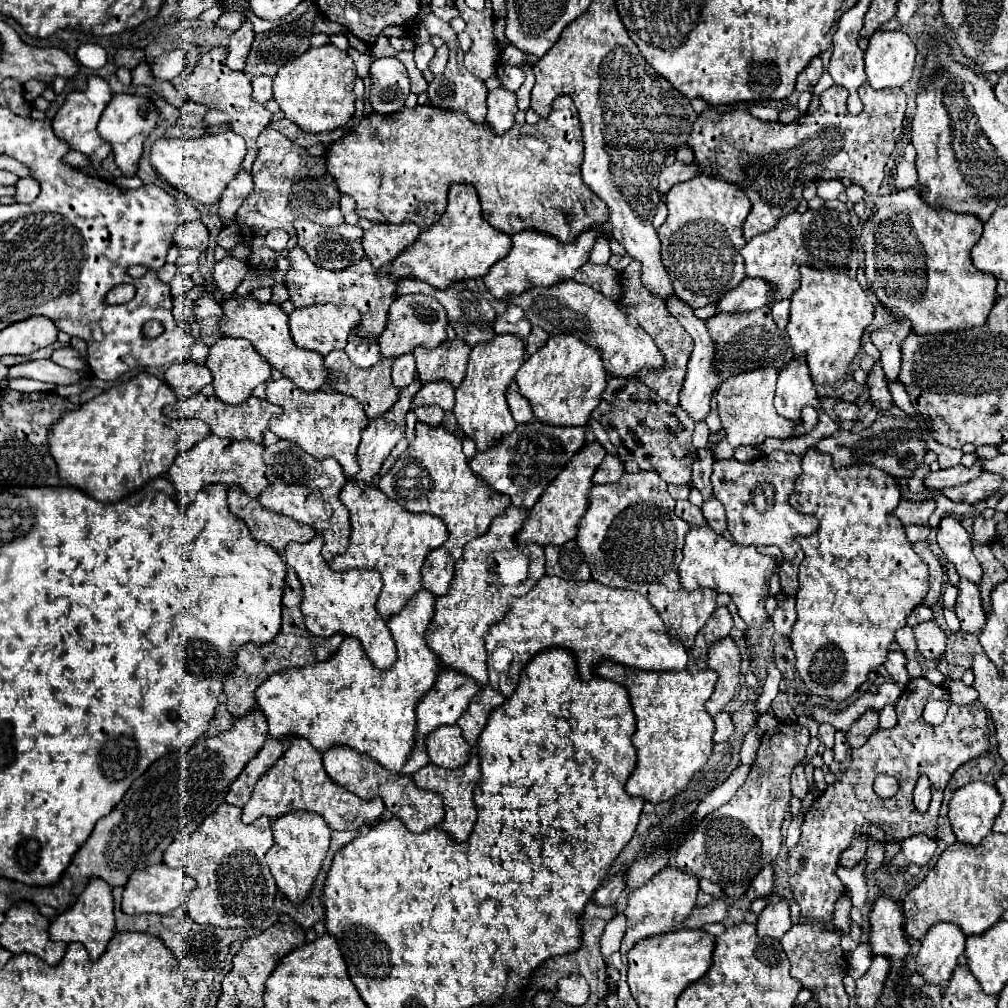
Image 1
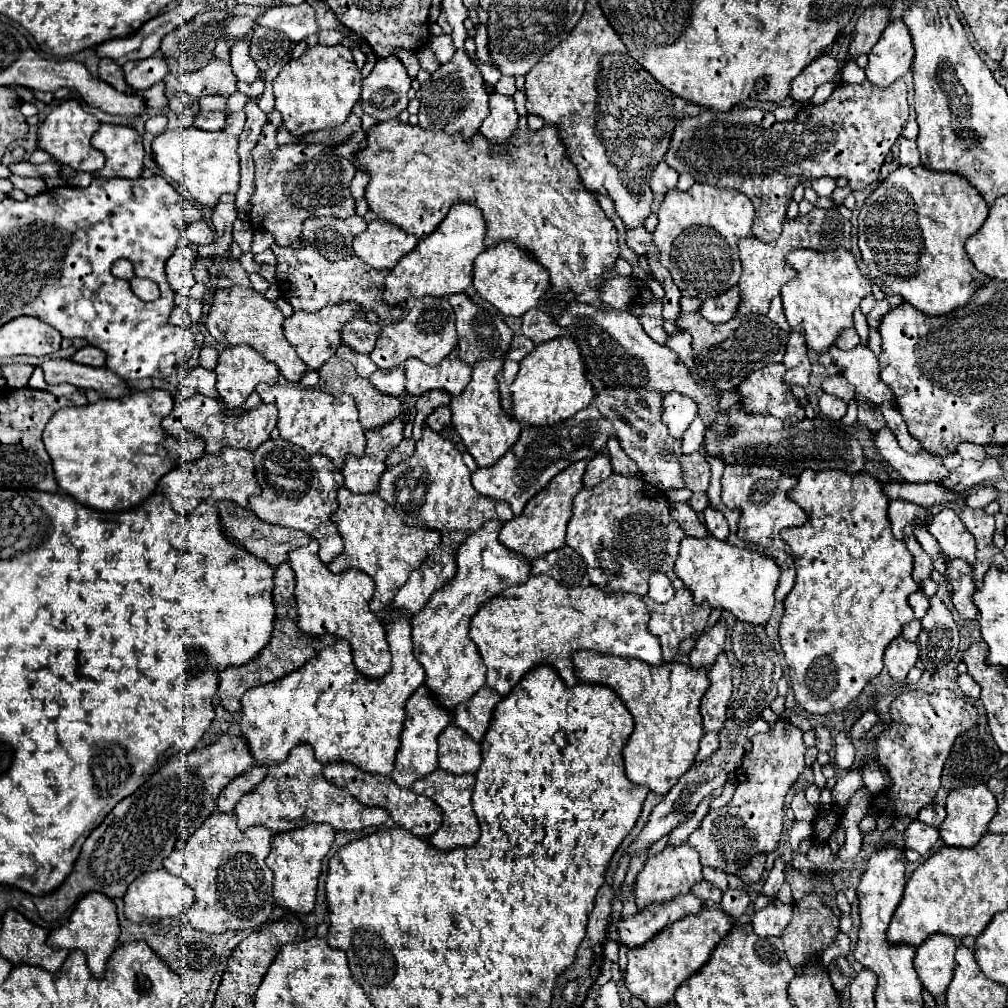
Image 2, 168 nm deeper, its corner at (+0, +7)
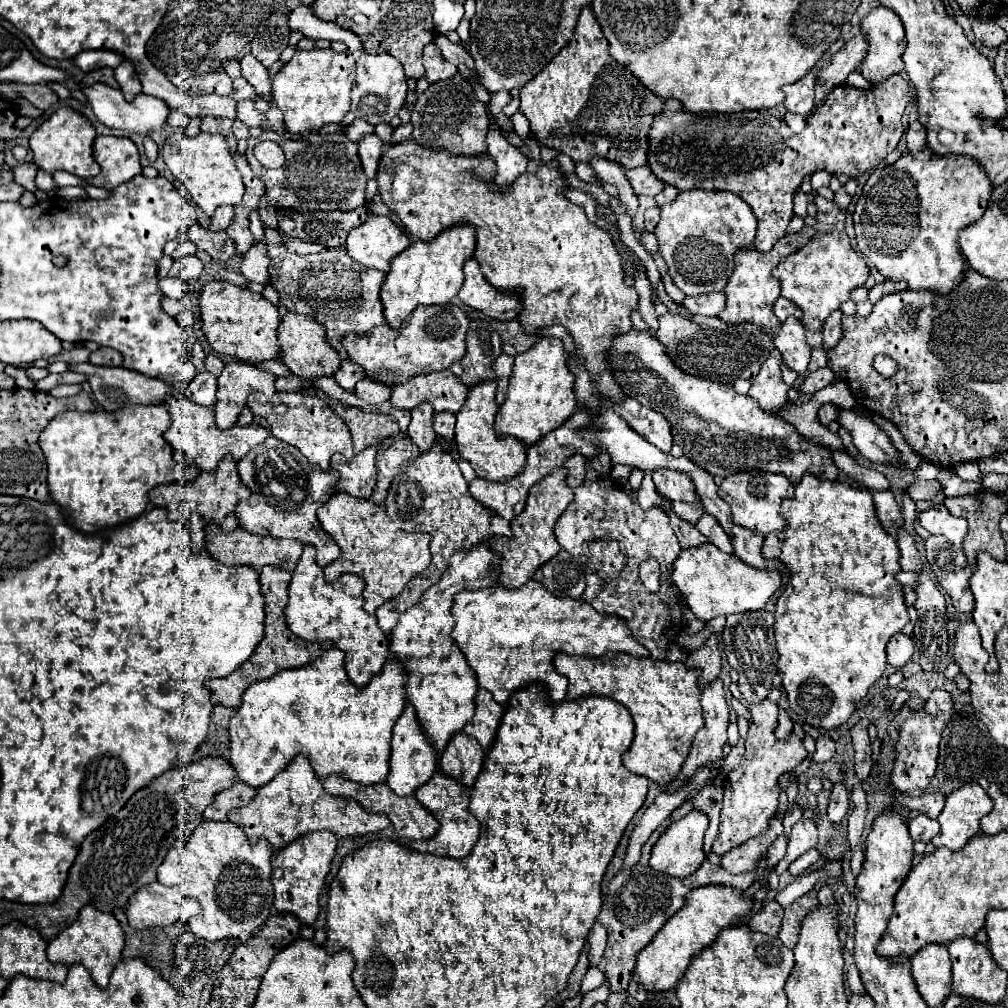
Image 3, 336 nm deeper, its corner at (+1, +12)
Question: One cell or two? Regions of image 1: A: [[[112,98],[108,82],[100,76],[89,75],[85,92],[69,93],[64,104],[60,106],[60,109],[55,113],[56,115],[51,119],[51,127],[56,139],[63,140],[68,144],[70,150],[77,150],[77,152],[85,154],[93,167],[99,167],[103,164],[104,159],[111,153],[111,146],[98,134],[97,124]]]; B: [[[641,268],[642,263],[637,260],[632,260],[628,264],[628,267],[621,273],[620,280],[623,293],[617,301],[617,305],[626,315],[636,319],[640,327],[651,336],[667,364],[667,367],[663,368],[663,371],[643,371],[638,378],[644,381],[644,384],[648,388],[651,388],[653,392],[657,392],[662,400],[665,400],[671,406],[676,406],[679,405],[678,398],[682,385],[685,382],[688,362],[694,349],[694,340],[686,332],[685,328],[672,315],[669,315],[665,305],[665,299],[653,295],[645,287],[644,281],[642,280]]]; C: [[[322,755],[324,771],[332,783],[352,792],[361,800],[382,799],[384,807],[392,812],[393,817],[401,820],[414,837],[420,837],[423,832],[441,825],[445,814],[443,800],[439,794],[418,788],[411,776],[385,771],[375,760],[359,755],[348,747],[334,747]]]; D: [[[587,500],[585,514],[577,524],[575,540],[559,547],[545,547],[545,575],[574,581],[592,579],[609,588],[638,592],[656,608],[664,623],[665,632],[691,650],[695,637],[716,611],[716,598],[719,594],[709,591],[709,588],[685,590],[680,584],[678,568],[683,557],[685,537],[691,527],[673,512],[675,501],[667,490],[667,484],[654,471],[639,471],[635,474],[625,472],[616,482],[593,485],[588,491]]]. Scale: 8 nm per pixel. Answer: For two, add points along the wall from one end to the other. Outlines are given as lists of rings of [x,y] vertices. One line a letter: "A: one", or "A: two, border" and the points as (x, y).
A: one
B: one
C: one
D: two, border (575, 538), (576, 545), (583, 554), (589, 568), (591, 578)

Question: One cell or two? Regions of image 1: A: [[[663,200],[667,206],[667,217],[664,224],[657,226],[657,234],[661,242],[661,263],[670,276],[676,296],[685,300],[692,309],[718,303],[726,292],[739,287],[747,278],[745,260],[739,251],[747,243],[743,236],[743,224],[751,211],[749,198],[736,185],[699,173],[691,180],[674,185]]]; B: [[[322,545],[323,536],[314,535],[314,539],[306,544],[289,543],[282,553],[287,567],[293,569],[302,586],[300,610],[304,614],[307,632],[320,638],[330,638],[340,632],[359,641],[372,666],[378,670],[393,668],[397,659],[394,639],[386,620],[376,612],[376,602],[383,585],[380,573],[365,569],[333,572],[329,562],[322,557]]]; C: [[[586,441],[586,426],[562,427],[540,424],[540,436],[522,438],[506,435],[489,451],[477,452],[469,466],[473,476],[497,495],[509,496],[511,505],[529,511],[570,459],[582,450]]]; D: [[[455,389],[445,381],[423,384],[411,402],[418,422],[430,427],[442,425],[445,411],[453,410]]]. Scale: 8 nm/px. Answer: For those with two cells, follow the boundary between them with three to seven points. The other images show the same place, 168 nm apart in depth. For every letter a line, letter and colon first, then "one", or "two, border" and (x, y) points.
A: one
B: one
C: one
D: two, border (413, 410), (421, 406), (433, 405), (445, 410)

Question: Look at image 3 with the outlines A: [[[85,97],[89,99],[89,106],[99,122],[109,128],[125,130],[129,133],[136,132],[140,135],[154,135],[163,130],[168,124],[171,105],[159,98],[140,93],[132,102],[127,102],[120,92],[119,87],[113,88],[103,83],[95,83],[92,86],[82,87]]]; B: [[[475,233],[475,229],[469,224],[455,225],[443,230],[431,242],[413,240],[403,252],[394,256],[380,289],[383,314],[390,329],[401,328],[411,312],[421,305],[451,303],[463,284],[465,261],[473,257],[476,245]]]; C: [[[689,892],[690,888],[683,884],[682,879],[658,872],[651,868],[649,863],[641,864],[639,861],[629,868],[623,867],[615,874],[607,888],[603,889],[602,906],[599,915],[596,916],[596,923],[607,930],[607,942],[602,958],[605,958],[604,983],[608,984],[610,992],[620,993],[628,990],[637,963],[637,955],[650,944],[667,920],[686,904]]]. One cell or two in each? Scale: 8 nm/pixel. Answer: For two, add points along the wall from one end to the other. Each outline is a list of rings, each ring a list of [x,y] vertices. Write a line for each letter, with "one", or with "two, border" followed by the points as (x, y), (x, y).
A: one
B: one
C: one

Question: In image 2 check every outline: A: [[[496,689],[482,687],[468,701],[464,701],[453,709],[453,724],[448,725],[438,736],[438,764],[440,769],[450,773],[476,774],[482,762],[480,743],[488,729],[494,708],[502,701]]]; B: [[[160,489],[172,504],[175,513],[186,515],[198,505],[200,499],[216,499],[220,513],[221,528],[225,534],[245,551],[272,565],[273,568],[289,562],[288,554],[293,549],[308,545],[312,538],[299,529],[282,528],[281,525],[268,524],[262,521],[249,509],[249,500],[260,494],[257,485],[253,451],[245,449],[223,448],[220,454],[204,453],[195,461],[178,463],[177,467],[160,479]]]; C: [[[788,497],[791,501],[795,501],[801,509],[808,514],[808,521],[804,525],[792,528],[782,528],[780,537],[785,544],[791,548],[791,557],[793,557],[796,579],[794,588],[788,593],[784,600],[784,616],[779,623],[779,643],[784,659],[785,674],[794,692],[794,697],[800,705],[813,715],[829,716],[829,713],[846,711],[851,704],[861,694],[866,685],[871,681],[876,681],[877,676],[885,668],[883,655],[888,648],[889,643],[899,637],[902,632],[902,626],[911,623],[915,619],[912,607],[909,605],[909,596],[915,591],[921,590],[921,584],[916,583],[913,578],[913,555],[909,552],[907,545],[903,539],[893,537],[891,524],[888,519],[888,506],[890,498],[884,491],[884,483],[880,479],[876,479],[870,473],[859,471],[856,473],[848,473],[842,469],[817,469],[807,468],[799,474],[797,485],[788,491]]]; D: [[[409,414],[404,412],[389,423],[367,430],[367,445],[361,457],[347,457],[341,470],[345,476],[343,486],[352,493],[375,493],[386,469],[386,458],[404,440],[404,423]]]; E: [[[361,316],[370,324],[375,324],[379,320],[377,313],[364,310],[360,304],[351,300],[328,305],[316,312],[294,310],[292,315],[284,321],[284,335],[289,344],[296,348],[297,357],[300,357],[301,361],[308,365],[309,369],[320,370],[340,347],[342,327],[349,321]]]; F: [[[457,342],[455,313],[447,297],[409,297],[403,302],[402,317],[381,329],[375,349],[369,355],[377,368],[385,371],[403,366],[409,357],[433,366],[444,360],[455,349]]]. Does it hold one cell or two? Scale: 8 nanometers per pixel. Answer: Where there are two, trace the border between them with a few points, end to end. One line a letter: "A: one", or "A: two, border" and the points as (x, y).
A: two, border (453, 724), (459, 726), (479, 744)
B: two, border (218, 501), (229, 499), (242, 507), (248, 506)
C: one
D: one
E: one
F: one

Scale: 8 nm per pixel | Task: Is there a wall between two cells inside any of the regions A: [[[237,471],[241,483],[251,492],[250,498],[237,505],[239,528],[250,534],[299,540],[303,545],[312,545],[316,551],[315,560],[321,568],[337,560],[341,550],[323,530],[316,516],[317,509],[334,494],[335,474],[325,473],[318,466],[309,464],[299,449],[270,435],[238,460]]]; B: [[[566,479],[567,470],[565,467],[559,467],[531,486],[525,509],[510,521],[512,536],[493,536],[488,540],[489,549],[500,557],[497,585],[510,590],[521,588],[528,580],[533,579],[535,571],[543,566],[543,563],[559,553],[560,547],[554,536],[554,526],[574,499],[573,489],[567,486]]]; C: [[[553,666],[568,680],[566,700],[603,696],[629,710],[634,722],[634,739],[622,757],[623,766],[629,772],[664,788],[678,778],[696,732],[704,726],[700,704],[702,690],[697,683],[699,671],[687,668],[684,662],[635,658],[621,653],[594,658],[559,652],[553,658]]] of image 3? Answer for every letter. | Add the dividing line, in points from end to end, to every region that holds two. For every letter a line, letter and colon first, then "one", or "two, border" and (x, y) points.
A: one
B: one
C: one

